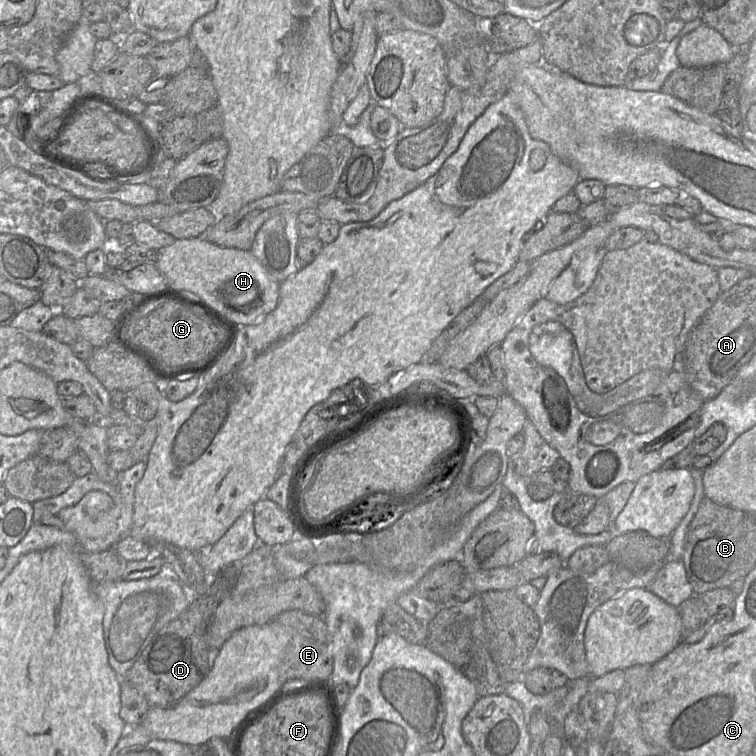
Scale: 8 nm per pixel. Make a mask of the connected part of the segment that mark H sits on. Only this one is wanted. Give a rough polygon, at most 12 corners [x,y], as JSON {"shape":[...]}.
{"shape":[[205,237],[159,250],[167,285],[240,325],[279,302],[250,250]]}

